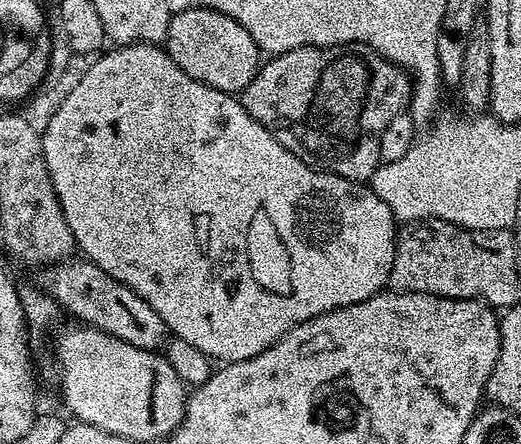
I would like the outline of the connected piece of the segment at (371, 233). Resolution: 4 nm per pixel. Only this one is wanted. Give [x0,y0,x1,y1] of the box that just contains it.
[42,45,397,363]

